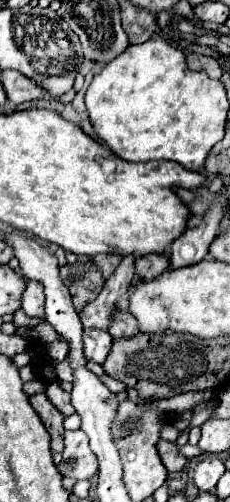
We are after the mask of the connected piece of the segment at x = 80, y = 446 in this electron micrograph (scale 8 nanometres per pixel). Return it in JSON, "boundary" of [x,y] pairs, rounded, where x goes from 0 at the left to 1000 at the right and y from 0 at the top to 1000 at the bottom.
{"boundary":[[[296,857],[278,865],[278,900],[252,936],[270,948],[322,956],[391,956],[426,940],[417,908],[391,896],[374,865],[357,857]]]}

